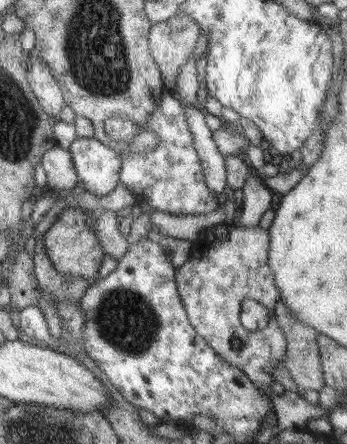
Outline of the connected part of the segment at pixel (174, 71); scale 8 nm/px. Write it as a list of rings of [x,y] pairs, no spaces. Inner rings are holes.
[[[182,12],[164,22],[151,25],[148,36],[149,48],[153,59],[158,63],[160,80],[166,90],[174,89],[181,67],[193,54],[200,34],[200,23]]]

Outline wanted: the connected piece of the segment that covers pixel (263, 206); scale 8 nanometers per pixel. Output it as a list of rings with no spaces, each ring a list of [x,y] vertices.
[[[250,166],[248,177],[241,188],[243,192],[242,216],[234,226],[254,227],[260,226],[260,219],[268,208],[271,208],[271,191],[258,177],[256,169]]]

